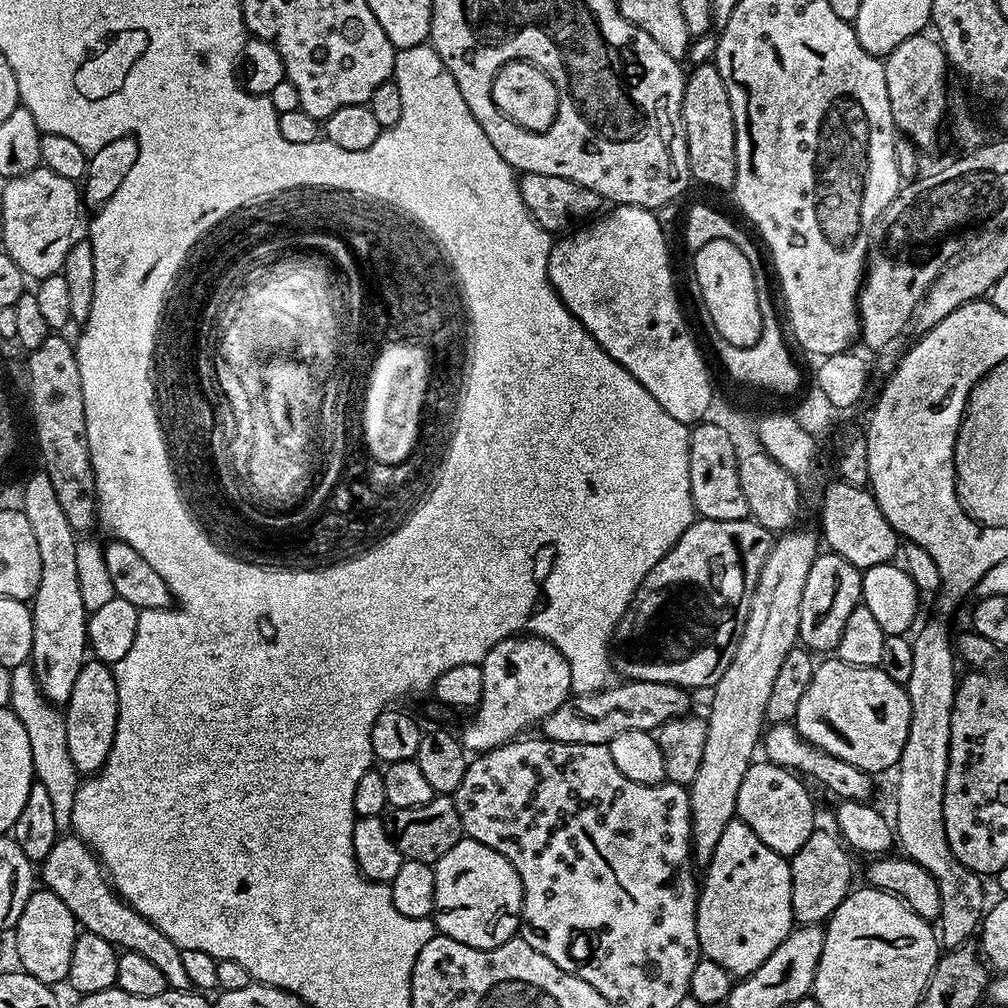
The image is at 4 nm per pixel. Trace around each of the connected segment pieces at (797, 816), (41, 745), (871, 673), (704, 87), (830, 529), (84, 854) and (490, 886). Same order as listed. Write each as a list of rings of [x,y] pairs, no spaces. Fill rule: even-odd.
[[[754,762],[746,770],[746,778],[742,778],[742,786],[738,786],[738,802],[736,803],[736,816],[770,850],[780,856],[791,858],[795,852],[802,850],[806,838],[817,831],[816,812],[812,809],[812,796],[804,789],[805,781],[797,773],[780,768],[776,764],[767,762]]]
[[[28,671],[28,680],[32,681],[32,688],[16,688],[16,675],[11,672],[11,698],[9,707],[15,714],[29,735],[31,748],[31,762],[33,775],[49,793],[53,803],[54,822],[57,831],[67,831],[72,824],[74,796],[80,785],[80,773],[73,766],[66,739],[66,726],[63,713],[49,704],[37,686],[36,674]]]
[[[835,658],[821,660],[824,661],[816,664],[810,687],[798,706],[794,723],[800,736],[807,744],[836,760],[858,766],[863,772],[879,774],[887,768],[895,769],[910,730],[907,687],[894,682],[879,666],[850,666]]]
[[[712,62],[695,65],[691,71],[687,73],[682,94],[688,171],[695,183],[697,180],[708,188],[731,189],[736,182],[736,135],[726,82],[722,82],[722,74],[718,74]]]
[[[839,478],[833,480],[833,484],[826,485],[820,496],[819,531],[823,543],[825,540],[828,543],[825,545],[831,551],[837,552],[846,558],[846,562],[861,570],[893,563],[897,559],[902,540],[894,526],[890,526],[886,514],[882,514],[875,496],[868,488],[855,488]]]
[[[64,834],[57,839],[54,850],[50,850],[42,862],[42,884],[58,894],[66,906],[70,906],[70,914],[74,914],[77,925],[83,931],[106,938],[106,942],[115,944],[117,949],[143,954],[149,962],[158,966],[158,970],[162,970],[162,978],[166,978],[169,989],[186,992],[192,988],[190,978],[186,978],[186,969],[182,966],[181,949],[116,893],[95,852],[79,836]]]
[[[461,838],[450,850],[446,850],[446,854],[442,854],[434,867],[434,928],[439,935],[454,938],[454,942],[462,942],[466,946],[497,948],[519,933],[522,923],[520,911],[524,905],[522,882],[514,866],[510,866],[508,859],[498,854],[498,850],[490,850],[490,846],[477,840]]]

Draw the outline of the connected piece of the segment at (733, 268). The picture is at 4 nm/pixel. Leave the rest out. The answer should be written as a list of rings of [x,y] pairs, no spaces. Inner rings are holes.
[[[722,240],[702,246],[698,258],[700,261],[696,264],[696,284],[700,287],[701,301],[703,306],[712,307],[712,317],[716,319],[720,332],[724,332],[724,336],[729,336],[732,341],[743,344],[756,340],[755,324],[758,322],[758,314],[756,292],[752,290],[753,257],[738,250],[738,246],[732,245],[729,240]]]

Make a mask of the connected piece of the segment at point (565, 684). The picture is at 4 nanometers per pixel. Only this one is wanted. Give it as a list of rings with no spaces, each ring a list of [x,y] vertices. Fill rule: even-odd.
[[[527,634],[506,638],[498,642],[498,646],[494,646],[490,654],[486,654],[486,658],[482,661],[482,698],[474,712],[476,724],[470,725],[464,733],[459,733],[458,739],[472,754],[494,750],[510,740],[517,739],[521,734],[527,733],[524,731],[531,724],[539,725],[550,714],[554,714],[554,710],[558,710],[558,706],[562,706],[562,702],[569,699],[571,692],[570,666],[553,644],[546,642],[540,636]]]

